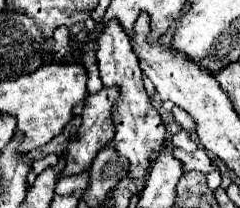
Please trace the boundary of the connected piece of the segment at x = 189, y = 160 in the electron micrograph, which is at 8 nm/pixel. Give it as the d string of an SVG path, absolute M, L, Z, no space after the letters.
M199 147L195 153L189 153L189 151L183 151L183 149L175 149L173 151L173 155L177 157L177 159L181 159L181 163L183 163L183 173L189 173L189 171L201 171L201 173L211 173L211 171L215 171L217 167L215 167L215 163L207 157L207 153Z

